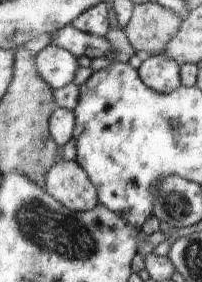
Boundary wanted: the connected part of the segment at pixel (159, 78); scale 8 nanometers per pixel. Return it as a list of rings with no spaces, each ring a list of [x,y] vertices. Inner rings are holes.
[[[165,54],[143,56],[140,78],[156,92],[166,94],[180,86],[180,64]]]

